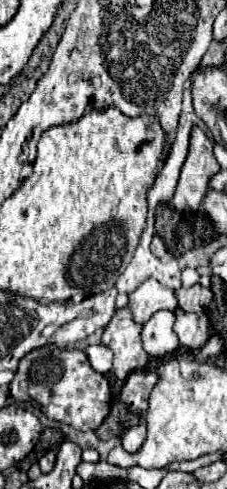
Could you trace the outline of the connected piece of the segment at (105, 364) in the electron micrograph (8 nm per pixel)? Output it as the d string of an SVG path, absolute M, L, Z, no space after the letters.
M97 344L97 346L87 346L85 348L87 356L89 356L89 362L91 366L101 372L101 374L107 374L111 370L111 364L113 364L113 352L103 346L103 344Z

